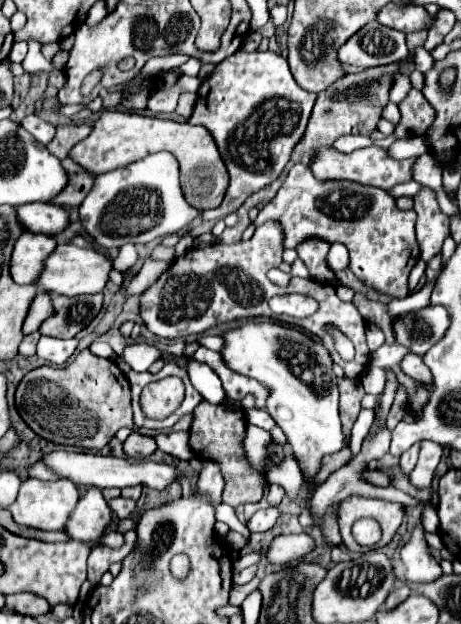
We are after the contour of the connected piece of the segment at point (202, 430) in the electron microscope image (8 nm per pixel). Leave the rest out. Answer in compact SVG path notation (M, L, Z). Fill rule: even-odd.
M203 400L195 408L193 424L189 430L189 446L195 452L195 456L203 460L217 462L223 472L225 488L223 488L223 502L229 506L239 506L247 502L259 502L263 498L263 492L267 490L267 478L265 470L252 468L247 464L245 452L243 452L243 438L245 438L245 414L241 410L231 410L229 406L223 404L209 404Z

